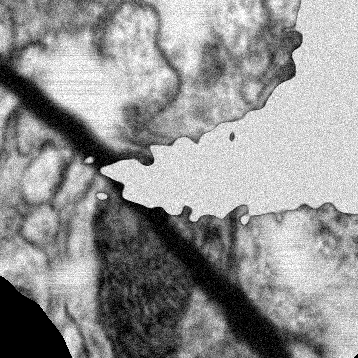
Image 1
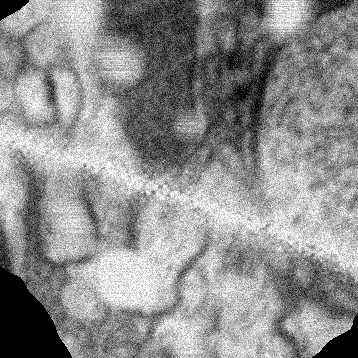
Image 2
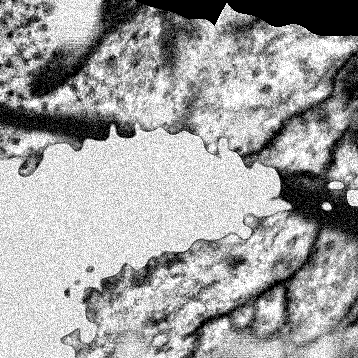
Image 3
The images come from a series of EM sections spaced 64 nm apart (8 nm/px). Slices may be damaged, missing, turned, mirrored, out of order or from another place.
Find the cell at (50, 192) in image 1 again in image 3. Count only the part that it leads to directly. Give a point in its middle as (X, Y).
(270, 311)

